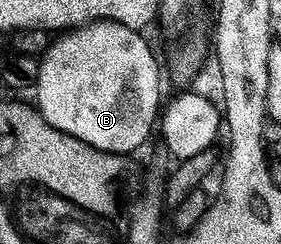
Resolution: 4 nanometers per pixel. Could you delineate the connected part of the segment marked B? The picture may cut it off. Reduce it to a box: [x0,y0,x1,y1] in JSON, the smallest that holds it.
[35,22,163,155]

